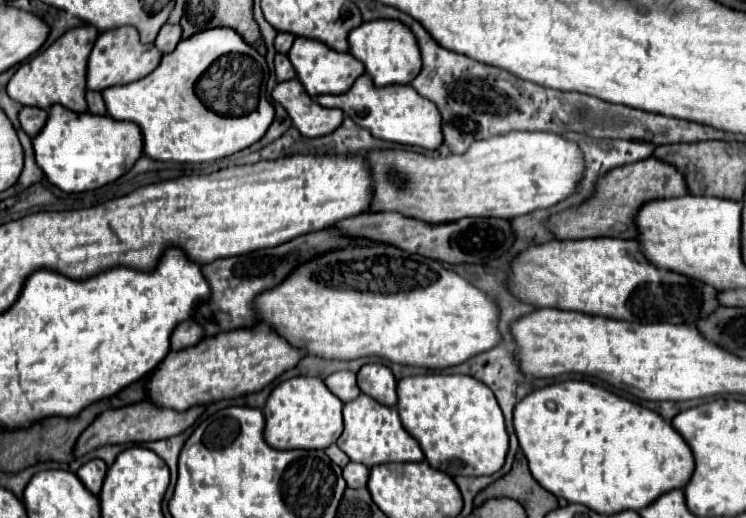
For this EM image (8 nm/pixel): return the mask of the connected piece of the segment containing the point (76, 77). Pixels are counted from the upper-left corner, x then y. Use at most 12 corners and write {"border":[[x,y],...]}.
{"border":[[94,25],[66,31],[12,75],[28,107],[86,113]]}

